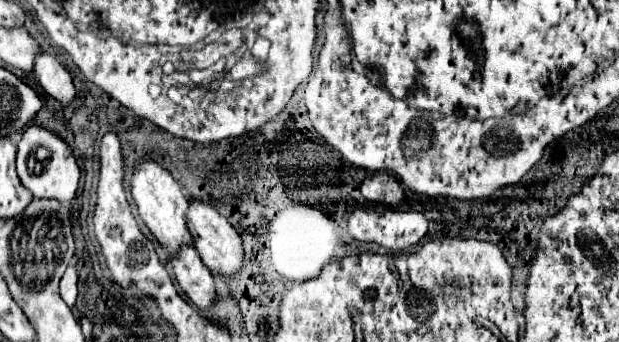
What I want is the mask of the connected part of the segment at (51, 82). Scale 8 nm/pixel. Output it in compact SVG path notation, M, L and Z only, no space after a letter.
M45 51L37 53L35 63L33 63L33 73L37 75L39 85L45 89L45 93L55 97L63 105L73 101L75 87L73 87L71 75L53 55L49 55Z

